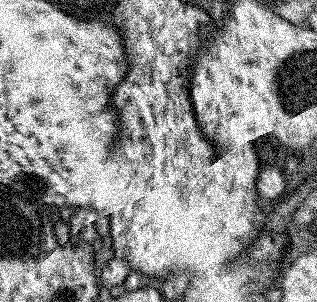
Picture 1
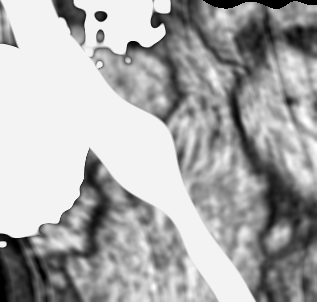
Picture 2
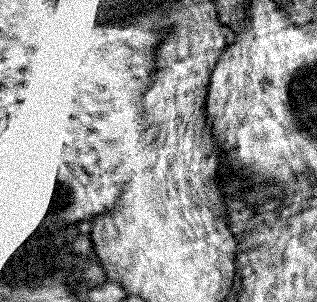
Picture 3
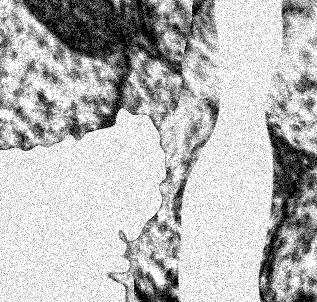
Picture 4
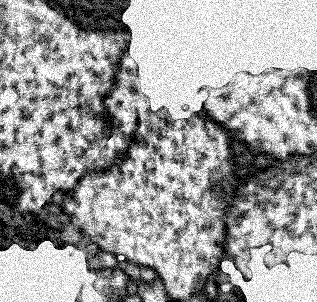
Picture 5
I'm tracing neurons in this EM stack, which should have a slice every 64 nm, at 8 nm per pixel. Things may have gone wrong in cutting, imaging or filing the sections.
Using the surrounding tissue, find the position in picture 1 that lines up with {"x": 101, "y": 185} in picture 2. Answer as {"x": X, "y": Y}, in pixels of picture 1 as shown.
{"x": 122, "y": 107}

